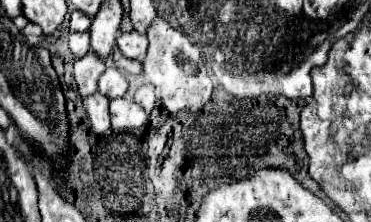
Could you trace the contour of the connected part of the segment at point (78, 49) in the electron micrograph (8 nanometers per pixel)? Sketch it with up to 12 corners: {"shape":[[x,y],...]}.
{"shape":[[88,31],[70,33],[70,49],[80,59],[90,51]]}

